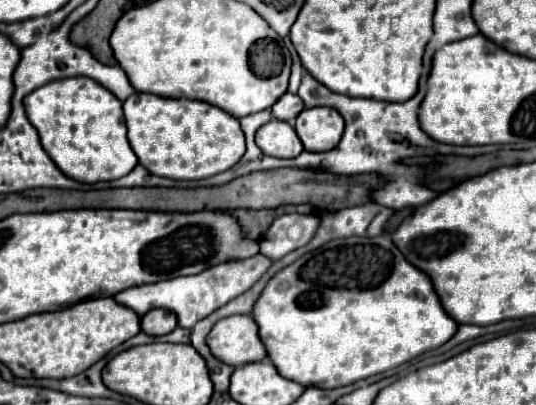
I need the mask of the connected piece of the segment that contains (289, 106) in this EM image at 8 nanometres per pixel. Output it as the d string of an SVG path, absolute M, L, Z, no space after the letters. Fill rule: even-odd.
M285 92L277 102L275 106L271 108L273 112L273 118L277 120L287 120L287 122L293 122L299 112L303 110L303 100L297 96L297 94L291 94L291 92Z

